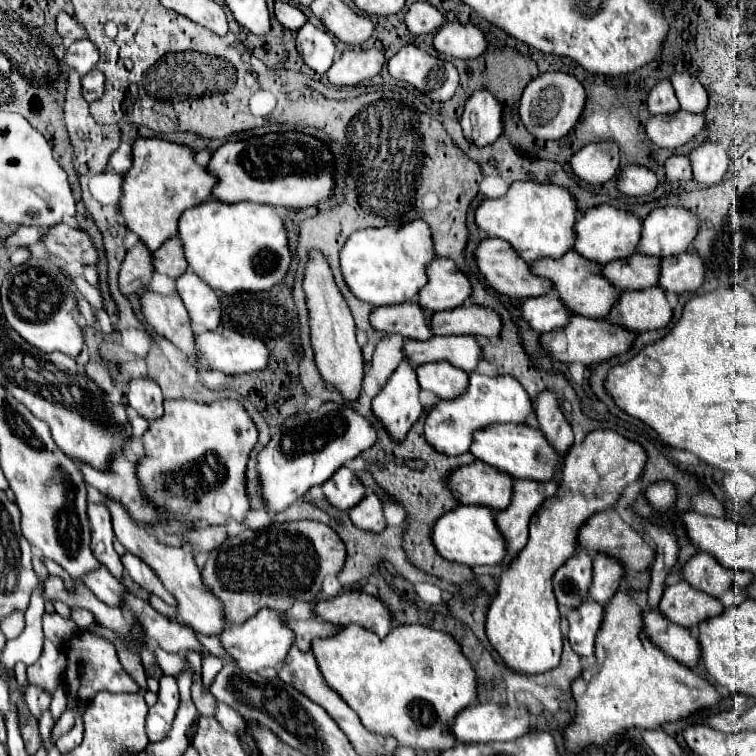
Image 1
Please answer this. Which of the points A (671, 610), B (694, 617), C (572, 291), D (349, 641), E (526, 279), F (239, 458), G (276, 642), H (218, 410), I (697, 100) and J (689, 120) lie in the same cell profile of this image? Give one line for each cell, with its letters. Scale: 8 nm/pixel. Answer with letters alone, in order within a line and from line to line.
A B
C
D
E
F H
G
I
J

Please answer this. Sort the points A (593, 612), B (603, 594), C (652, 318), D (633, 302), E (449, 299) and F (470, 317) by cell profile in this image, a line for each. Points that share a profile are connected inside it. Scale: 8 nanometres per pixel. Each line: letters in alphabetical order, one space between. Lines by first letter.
A
B
C D
E
F

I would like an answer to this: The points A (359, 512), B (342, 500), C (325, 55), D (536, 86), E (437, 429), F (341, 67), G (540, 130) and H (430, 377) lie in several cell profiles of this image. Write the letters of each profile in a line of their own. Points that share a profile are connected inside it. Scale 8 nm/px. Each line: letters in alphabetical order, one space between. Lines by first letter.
A
B
C
D G
E
F
H

